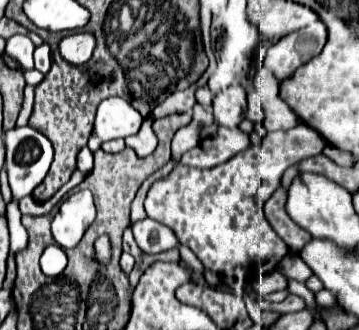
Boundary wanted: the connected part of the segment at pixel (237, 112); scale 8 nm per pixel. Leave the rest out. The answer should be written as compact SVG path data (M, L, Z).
M233 84L221 90L213 100L213 116L217 124L235 128L245 118L247 110L247 90L241 84Z

